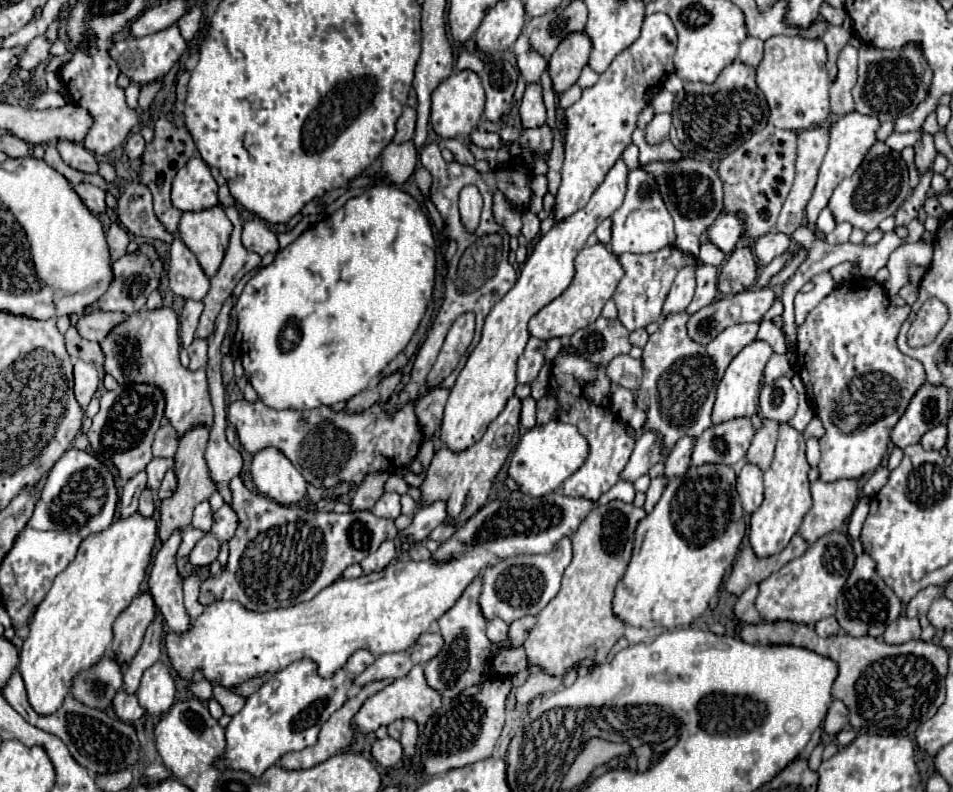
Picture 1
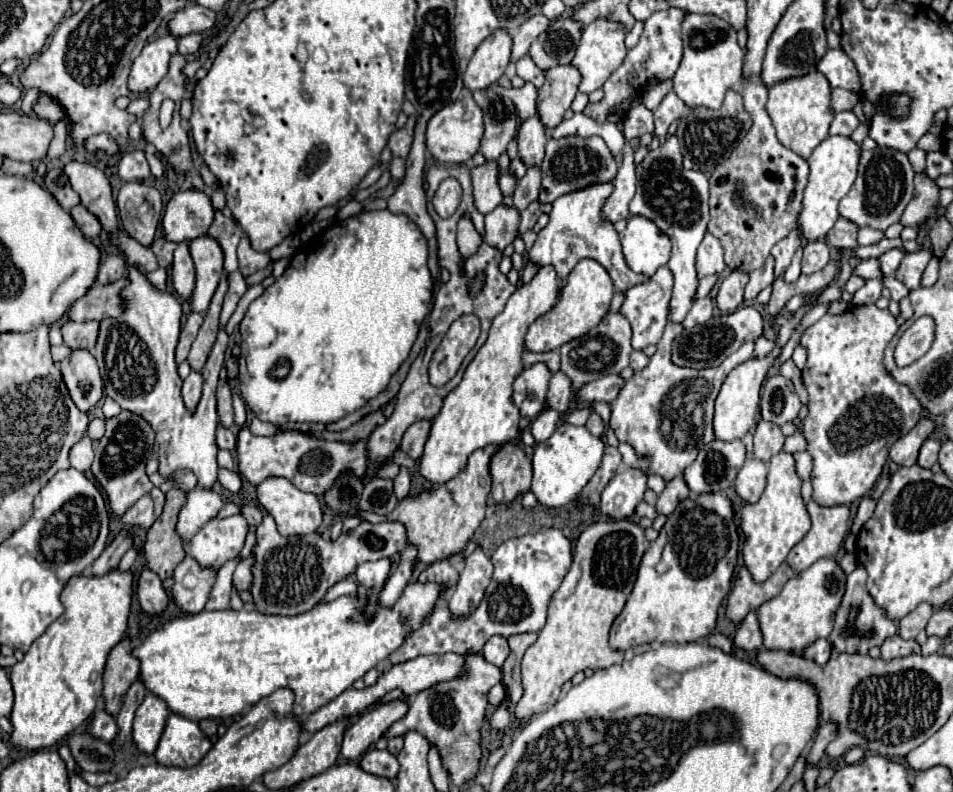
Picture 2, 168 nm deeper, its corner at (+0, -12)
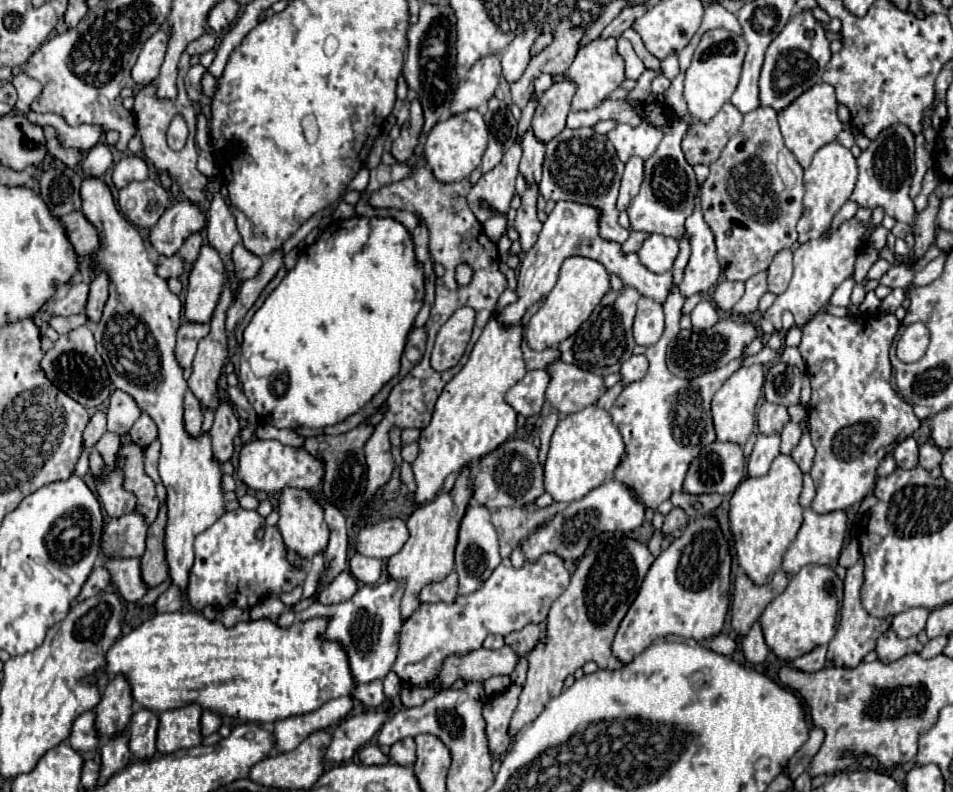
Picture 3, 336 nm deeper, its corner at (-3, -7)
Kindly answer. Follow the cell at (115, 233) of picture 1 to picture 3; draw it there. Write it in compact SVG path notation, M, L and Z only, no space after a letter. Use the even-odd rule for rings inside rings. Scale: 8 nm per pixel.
M98 273L90 283L90 295L84 305L84 315L88 317L90 325L96 325L102 317L102 309L108 299L108 285L110 285L110 279L106 279L106 275L102 273Z

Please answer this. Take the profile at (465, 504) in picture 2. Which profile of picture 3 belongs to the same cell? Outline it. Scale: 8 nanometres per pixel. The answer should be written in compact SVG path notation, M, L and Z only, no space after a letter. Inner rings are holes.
M464 467L454 489L450 493L438 493L432 501L414 509L414 513L406 519L410 539L406 545L386 561L386 573L394 581L406 581L406 591L402 597L402 619L408 619L420 607L420 591L430 585L442 581L450 571L454 571L454 547L458 539L458 519L462 519L462 511L466 511L472 499L470 491L470 467Z

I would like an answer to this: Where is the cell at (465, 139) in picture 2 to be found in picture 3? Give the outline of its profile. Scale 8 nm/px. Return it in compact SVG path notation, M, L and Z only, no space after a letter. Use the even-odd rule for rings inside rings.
M472 109L472 111L454 115L442 123L438 123L426 139L424 157L426 157L426 163L430 165L436 181L456 183L456 181L470 177L470 173L480 165L480 159L486 151L486 143L488 143L488 127L482 119L482 115Z

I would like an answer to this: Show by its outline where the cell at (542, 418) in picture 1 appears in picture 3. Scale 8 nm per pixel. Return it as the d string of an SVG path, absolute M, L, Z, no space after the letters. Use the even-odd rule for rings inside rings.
M622 287L620 291L608 291L600 305L592 311L592 315L580 325L580 329L568 337L566 341L562 341L558 345L560 349L560 359L564 363L572 363L578 365L586 371L592 371L596 375L610 375L610 373L618 373L622 363L630 359L632 349L634 349L634 339L632 339L632 321L634 321L634 313L636 313L636 303L640 299L640 293L634 287ZM594 325L598 325L598 331L594 333Z

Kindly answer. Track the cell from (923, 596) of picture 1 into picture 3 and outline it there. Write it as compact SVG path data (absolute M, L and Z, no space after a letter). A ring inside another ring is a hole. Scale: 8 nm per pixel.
M916 607L916 609L908 609L904 613L898 613L894 615L892 619L892 629L894 633L900 637L900 639L908 639L912 635L918 635L924 625L926 625L926 619L928 619L928 609L922 609L922 607Z

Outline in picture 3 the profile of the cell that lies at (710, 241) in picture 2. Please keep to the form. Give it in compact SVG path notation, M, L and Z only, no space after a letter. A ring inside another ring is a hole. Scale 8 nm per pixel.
M700 193L694 199L694 213L684 223L686 235L690 239L690 259L684 267L684 277L680 283L680 293L690 297L694 293L706 293L720 279L718 257L714 251L714 235L702 219L700 211Z

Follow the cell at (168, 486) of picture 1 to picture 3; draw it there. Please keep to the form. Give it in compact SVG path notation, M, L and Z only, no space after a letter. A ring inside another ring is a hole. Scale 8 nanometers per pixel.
M128 443L118 451L118 467L122 467L126 491L136 495L136 513L144 515L146 525L150 525L158 515L158 499L154 491L154 481L144 473L144 449L136 443Z

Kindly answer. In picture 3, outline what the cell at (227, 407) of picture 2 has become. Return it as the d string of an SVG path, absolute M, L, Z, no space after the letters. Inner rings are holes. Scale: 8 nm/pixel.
M222 401L214 413L214 425L210 429L214 461L218 463L230 461L234 453L234 437L238 435L238 431L240 431L240 425L238 425L232 405Z

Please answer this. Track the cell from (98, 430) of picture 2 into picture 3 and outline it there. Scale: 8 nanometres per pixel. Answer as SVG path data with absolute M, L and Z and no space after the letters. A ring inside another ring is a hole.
M104 433L102 439L96 443L96 449L104 457L104 461L106 461L104 471L114 471L116 451L120 449L120 435L118 433Z

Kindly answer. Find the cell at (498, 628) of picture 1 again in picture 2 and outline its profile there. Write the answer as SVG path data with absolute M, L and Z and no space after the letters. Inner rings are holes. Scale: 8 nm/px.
M493 636L487 640L487 644L483 646L483 656L487 662L495 664L495 666L503 666L505 658L509 656L509 644L507 644L507 638L503 636Z

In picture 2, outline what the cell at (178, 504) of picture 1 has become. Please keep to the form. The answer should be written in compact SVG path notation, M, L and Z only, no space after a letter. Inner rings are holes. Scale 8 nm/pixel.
M171 488L167 492L167 502L163 514L153 522L147 532L147 542L143 546L147 556L147 566L159 574L161 580L173 576L175 566L185 556L183 538L177 534L177 516L185 506L185 492L181 488Z

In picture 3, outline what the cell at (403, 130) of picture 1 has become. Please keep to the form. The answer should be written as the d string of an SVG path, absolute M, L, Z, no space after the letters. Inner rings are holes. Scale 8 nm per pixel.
M414 99L410 103L410 119L402 125L400 135L392 141L392 155L398 163L406 163L412 157L412 153L418 145L418 135L422 131L422 125L424 125L422 105L418 99Z

